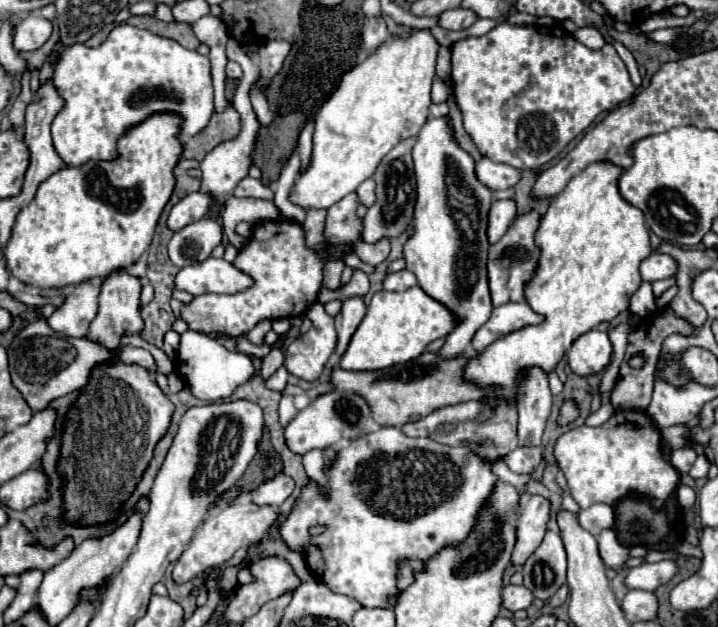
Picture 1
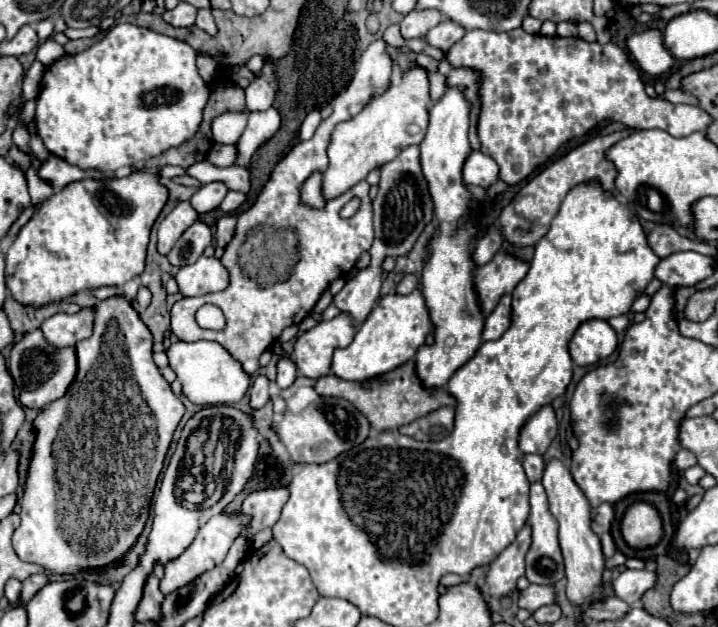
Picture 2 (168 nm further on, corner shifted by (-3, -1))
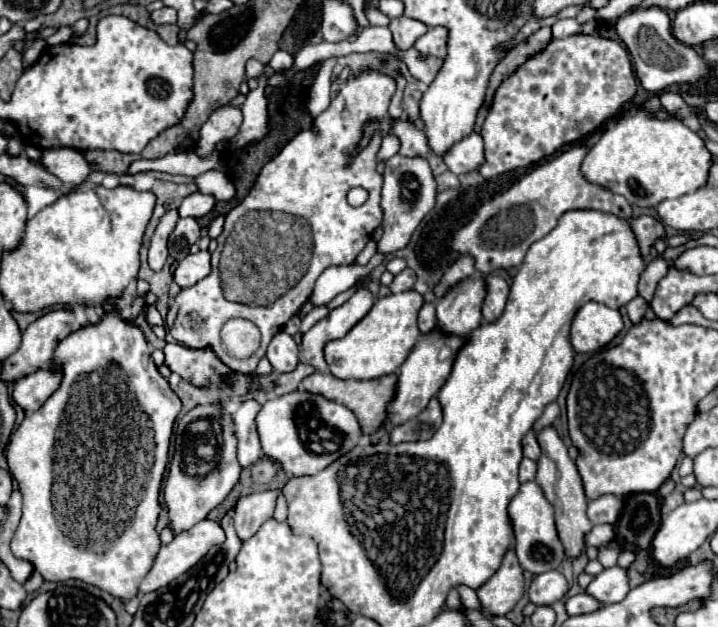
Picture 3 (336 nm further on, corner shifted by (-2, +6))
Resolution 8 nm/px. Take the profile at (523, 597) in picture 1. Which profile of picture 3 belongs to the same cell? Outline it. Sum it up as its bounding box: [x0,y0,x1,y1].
[529,571,567,605]

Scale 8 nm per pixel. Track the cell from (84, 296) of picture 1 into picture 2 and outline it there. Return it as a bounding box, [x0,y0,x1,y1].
[40,308,94,348]

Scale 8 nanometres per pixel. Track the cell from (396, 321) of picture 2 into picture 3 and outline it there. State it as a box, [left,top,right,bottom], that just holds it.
[325,289,423,379]

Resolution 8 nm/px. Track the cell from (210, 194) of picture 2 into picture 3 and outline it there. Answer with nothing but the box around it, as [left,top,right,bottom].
[179,191,215,217]

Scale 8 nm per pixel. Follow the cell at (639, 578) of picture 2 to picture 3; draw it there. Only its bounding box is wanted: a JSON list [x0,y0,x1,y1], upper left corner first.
[585,567,629,605]

